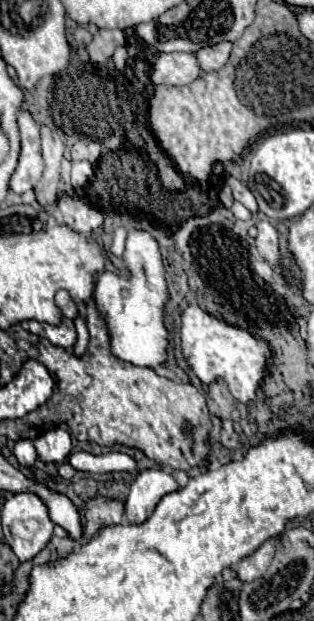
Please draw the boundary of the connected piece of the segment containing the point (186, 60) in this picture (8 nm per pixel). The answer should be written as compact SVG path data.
M162 52L152 66L154 84L186 86L200 76L200 66L190 52Z

